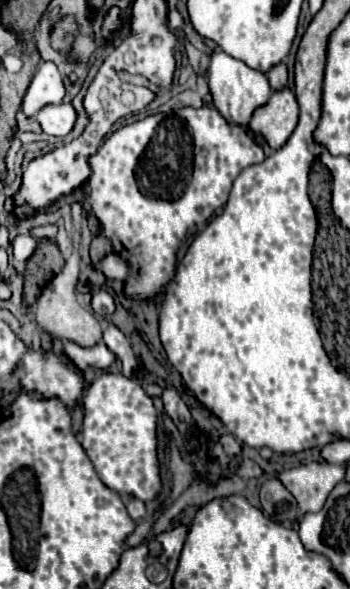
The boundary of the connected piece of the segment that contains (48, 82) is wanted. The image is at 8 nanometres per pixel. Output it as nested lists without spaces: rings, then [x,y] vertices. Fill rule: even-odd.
[[[40,62],[22,102],[22,112],[34,116],[46,104],[60,104],[66,94],[62,72],[54,62]]]

